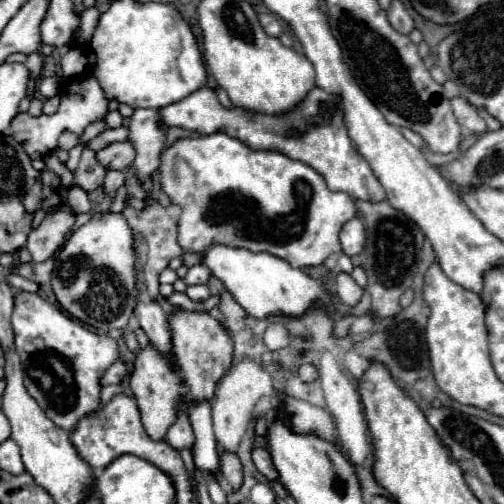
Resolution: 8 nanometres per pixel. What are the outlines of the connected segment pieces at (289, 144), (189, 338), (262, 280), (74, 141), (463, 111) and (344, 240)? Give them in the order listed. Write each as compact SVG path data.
M202 87L202 89L194 91L192 95L184 97L182 101L162 107L160 115L162 115L166 127L176 125L176 127L184 127L188 131L196 131L200 135L212 135L212 133L224 131L230 137L238 137L240 141L244 141L252 149L278 149L278 151L286 153L288 157L298 159L298 161L310 165L314 171L318 171L326 179L326 183L332 191L346 191L354 199L362 199L362 201L384 201L386 199L384 189L380 187L380 181L376 179L376 175L372 175L372 169L368 167L368 161L356 151L356 147L352 147L352 139L348 139L348 127L344 127L344 113L342 113L340 95L332 95L320 87L310 89L308 95L290 111L276 113L276 115L256 113L256 111L250 111L244 107L224 107L224 105L220 105L214 89Z
M174 309L168 315L172 331L172 349L166 357L156 347L146 345L136 353L134 371L130 373L130 391L138 403L144 429L152 439L164 439L170 425L178 419L178 409L210 401L216 383L232 365L232 337L210 313Z
M212 243L202 251L202 263L210 269L214 277L218 277L226 289L234 295L234 299L258 319L270 315L292 315L300 317L314 301L324 301L330 305L326 291L320 281L312 279L300 269L292 269L284 259L268 255L268 253L252 253L236 247L224 247L222 243Z
M64 131L62 135L60 135L60 139L58 139L58 147L60 149L66 149L66 151L70 151L74 145L78 145L80 143L80 137L76 135L76 133L70 133L70 131Z
M454 97L452 99L452 111L460 123L460 127L468 133L486 133L486 125L484 119L478 115L476 107L470 105L466 99L462 97Z
M358 217L350 219L342 231L340 231L340 245L342 245L342 251L352 257L352 255L358 255L362 249L364 249L364 225Z

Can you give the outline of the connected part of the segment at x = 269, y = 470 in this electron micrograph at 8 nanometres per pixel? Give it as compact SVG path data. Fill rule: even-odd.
M254 447L254 449L252 449L252 461L254 461L256 469L258 469L262 475L266 475L268 479L278 479L278 475L276 475L276 469L274 469L274 465L272 465L272 459L270 459L270 453L268 453L266 449Z

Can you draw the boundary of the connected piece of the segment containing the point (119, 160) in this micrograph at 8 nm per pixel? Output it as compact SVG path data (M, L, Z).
M110 143L106 149L98 151L98 161L102 161L108 169L124 169L132 165L132 159L136 159L136 149L132 143Z

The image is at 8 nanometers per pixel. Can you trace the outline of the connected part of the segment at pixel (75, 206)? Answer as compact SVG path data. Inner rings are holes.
M72 186L68 190L68 204L75 214L91 212L88 193L78 186Z

